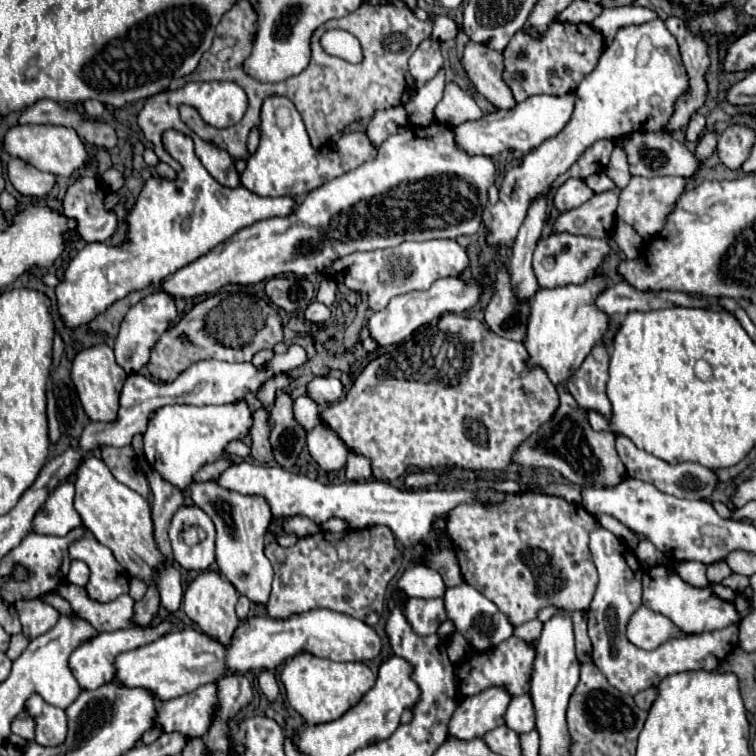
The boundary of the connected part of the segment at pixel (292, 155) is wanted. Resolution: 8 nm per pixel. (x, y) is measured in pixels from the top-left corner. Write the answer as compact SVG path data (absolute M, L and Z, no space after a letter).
M268 96L260 110L260 146L248 158L248 166L240 180L244 188L258 196L298 196L358 168L360 164L376 158L376 154L376 146L372 146L364 132L348 132L334 140L334 144L324 144L322 150L314 148L296 106L284 96Z

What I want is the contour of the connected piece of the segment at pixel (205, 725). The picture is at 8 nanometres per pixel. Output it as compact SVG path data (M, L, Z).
M204 684L190 694L160 702L156 712L156 726L160 726L164 732L178 730L188 738L204 736L214 720L216 706L216 684Z

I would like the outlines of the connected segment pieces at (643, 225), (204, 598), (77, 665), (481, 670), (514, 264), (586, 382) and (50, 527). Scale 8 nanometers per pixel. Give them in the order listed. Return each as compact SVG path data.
M632 176L630 184L624 190L620 190L616 216L622 218L626 224L630 224L644 240L654 238L666 226L668 214L674 210L674 204L682 196L688 180L690 178L680 178L680 176L656 176L656 178Z
M204 570L202 574L198 574L186 588L184 592L184 600L182 600L182 606L184 606L184 612L188 614L188 618L192 622L196 622L200 626L202 632L206 632L208 636L214 636L218 638L222 644L230 644L230 638L232 638L232 632L236 630L236 626L240 624L236 612L234 612L234 606L238 602L238 592L236 588L220 574L220 572L214 572L214 570Z
M162 620L158 624L148 624L148 626L132 626L128 630L114 630L114 632L102 632L98 634L96 638L90 638L88 642L80 644L72 656L70 656L70 670L72 674L76 676L78 684L82 690L96 690L100 688L102 684L110 682L114 678L114 672L116 672L116 666L114 666L114 660L118 654L122 652L128 652L128 650L134 650L138 646L144 646L144 644L150 644L154 642L156 638L168 634L172 630L172 622L170 620Z
M516 636L508 638L506 642L488 648L484 652L472 652L468 654L468 658L464 658L458 666L456 666L456 688L458 688L458 696L466 698L466 696L474 696L482 690L486 690L488 686L506 686L508 692L512 696L518 696L524 692L524 684L530 680L532 674L532 664L536 658L536 648Z
M548 192L538 196L530 202L526 220L520 226L520 232L512 244L512 258L510 258L510 274L512 286L522 300L530 300L538 290L536 276L532 272L532 252L540 238L544 220L546 220L546 206L548 206Z
M596 344L586 356L582 366L566 382L568 392L574 396L580 408L594 410L606 418L612 416L612 404L606 396L608 382L608 346Z
M62 482L56 486L40 512L36 512L32 524L38 534L50 536L66 536L72 528L80 526L82 520L74 510L74 484Z

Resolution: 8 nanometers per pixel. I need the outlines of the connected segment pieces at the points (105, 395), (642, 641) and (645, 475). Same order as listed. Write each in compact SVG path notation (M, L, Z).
M98 344L98 346L90 346L90 348L84 348L82 352L78 352L74 362L72 362L70 376L72 376L72 382L78 390L80 402L82 402L82 406L84 406L90 420L110 422L110 420L116 418L118 396L120 396L122 384L126 380L126 372L122 370L122 366L116 364L114 350L110 346Z
M640 606L628 622L628 640L644 650L654 650L670 638L686 636L670 618Z
M618 436L616 438L616 450L620 460L626 466L626 472L630 478L638 478L644 482L652 482L656 488L664 490L664 494L672 494L676 498L692 498L692 500L706 500L712 496L716 484L718 484L718 476L716 470L706 468L698 462L680 462L680 464L668 464L640 448L634 446L634 442L626 436Z

